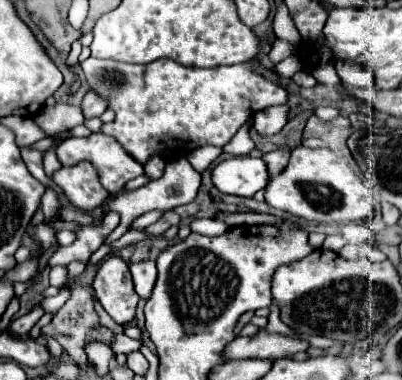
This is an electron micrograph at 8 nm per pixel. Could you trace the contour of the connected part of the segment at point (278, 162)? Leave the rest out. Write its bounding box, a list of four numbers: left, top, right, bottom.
[263,147,289,179]

